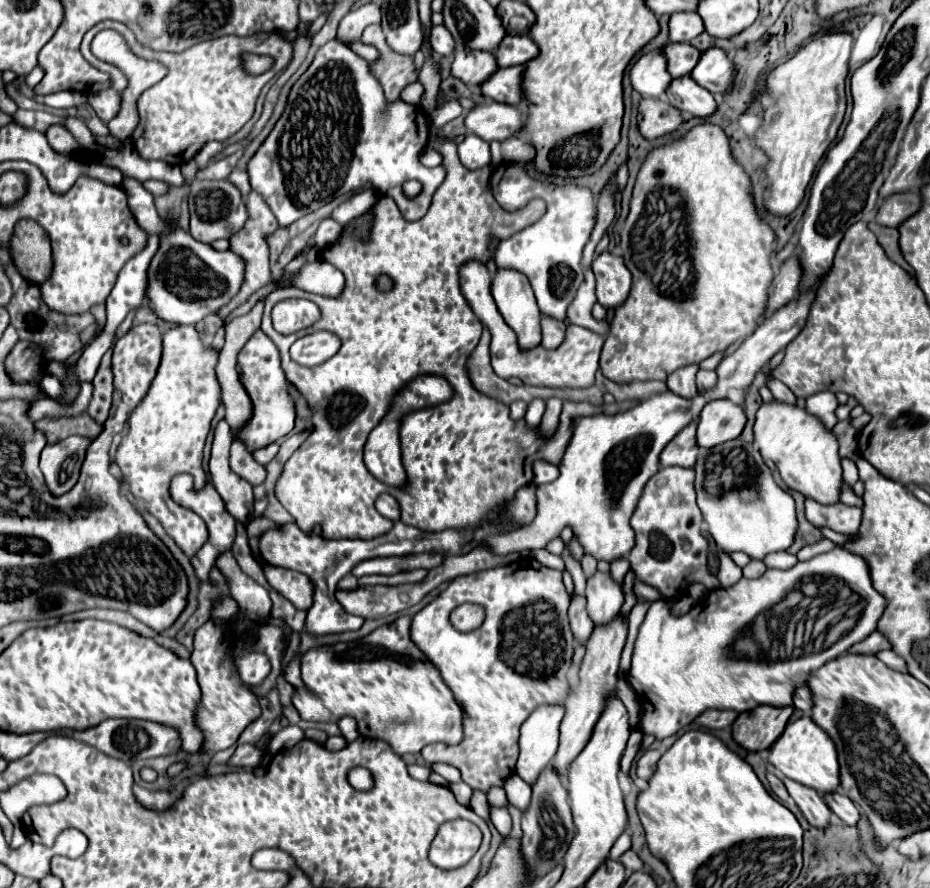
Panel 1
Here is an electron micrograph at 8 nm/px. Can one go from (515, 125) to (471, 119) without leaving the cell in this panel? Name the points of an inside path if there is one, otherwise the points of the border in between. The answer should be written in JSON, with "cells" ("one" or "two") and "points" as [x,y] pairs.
{"cells":"one","points":[[499,114]]}

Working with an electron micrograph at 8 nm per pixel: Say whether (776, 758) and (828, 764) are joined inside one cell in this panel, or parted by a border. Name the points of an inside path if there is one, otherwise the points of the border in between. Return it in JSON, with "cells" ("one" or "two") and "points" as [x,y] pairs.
{"cells":"one","points":[[827,763]]}

